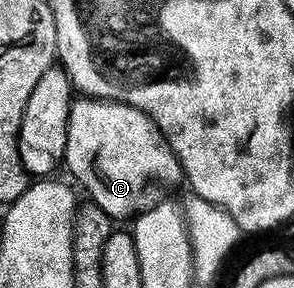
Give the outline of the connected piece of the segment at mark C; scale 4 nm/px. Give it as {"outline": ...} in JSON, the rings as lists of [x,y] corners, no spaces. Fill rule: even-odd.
{"outline":[[[74,98],[69,111],[64,166],[81,182],[88,198],[114,221],[128,220],[148,208],[152,183],[181,183],[181,162],[150,115],[122,103]]]}

